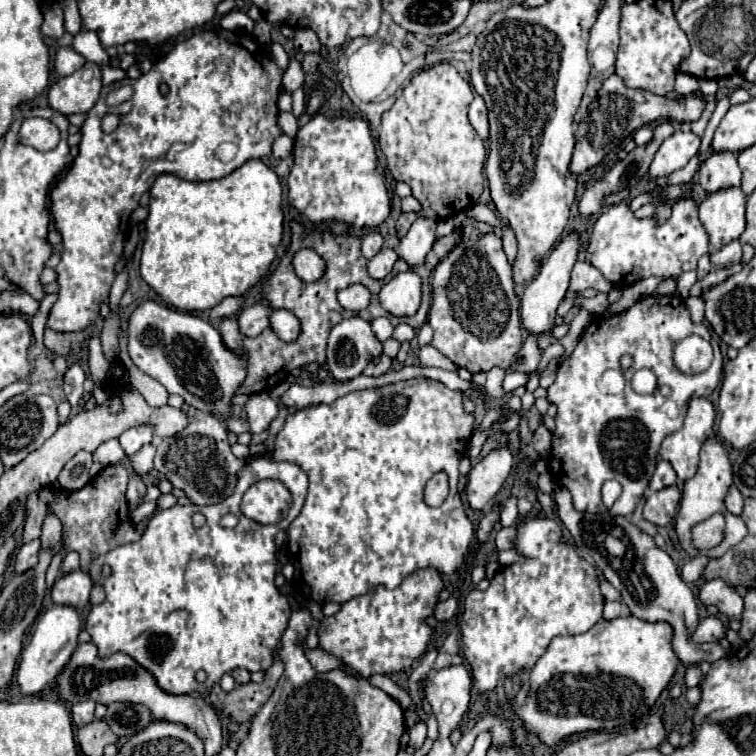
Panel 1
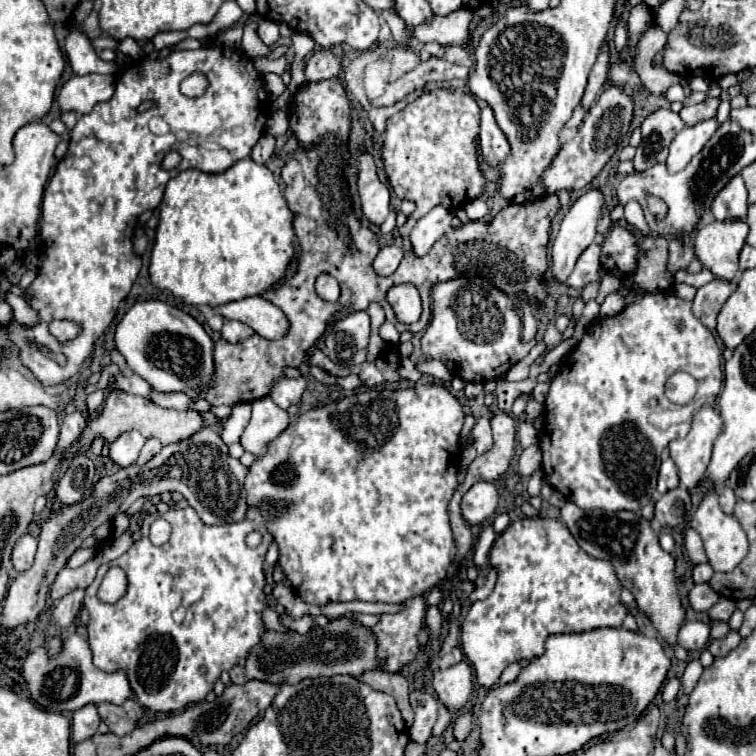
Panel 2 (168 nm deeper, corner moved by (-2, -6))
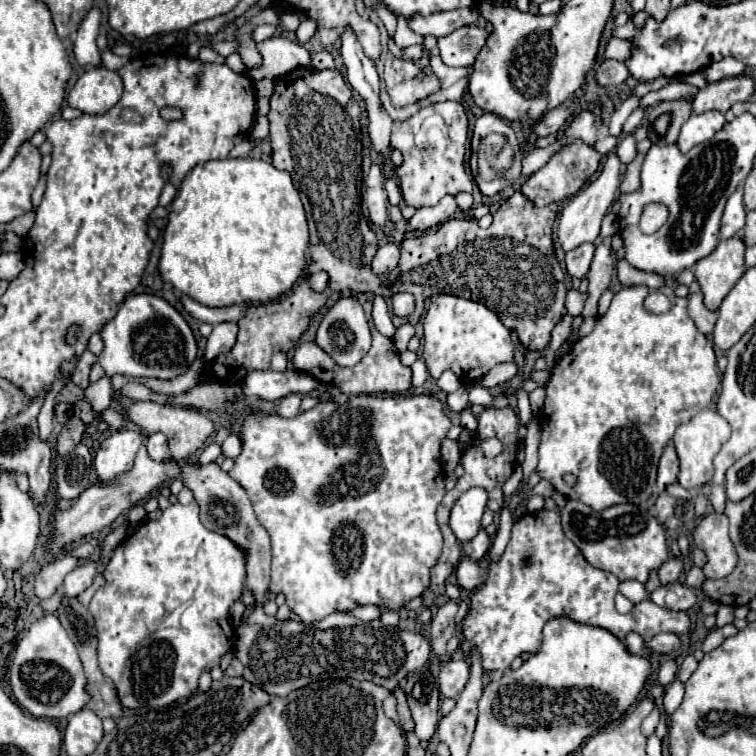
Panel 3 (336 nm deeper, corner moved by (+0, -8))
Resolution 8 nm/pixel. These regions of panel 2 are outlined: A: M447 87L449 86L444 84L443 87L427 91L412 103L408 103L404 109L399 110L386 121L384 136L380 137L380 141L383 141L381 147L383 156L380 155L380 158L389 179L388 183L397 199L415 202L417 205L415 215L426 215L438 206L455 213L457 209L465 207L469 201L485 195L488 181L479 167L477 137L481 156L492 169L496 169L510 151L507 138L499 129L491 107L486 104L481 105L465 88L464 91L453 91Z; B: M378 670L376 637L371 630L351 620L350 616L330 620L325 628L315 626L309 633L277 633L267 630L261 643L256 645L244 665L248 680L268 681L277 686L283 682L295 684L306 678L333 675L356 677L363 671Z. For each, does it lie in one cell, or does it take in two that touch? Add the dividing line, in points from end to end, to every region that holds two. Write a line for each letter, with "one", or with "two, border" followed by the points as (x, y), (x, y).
A: two, border (481, 105), (479, 108), (478, 137)
B: one

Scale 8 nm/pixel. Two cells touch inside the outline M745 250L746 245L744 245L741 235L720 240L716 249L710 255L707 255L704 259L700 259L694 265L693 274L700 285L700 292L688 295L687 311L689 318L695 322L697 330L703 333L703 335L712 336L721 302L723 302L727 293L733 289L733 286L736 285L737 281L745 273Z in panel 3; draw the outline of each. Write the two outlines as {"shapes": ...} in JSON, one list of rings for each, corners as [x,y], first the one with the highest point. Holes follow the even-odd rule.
{"shapes":[[[[738,235],[720,240],[710,255],[695,263],[693,274],[700,285],[707,309],[718,311],[727,293],[745,273],[745,250],[746,245]]],[[[701,292],[688,295],[687,311],[689,318],[695,322],[697,330],[703,335],[711,337],[717,321],[718,311],[707,309]]]]}

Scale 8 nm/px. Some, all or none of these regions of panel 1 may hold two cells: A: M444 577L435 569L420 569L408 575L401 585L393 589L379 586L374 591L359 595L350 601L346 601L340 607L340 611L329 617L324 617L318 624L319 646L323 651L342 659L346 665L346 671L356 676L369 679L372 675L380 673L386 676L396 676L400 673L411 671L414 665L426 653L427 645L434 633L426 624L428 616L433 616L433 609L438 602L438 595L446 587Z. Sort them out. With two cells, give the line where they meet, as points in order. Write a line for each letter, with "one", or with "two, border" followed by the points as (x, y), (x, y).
A: one

